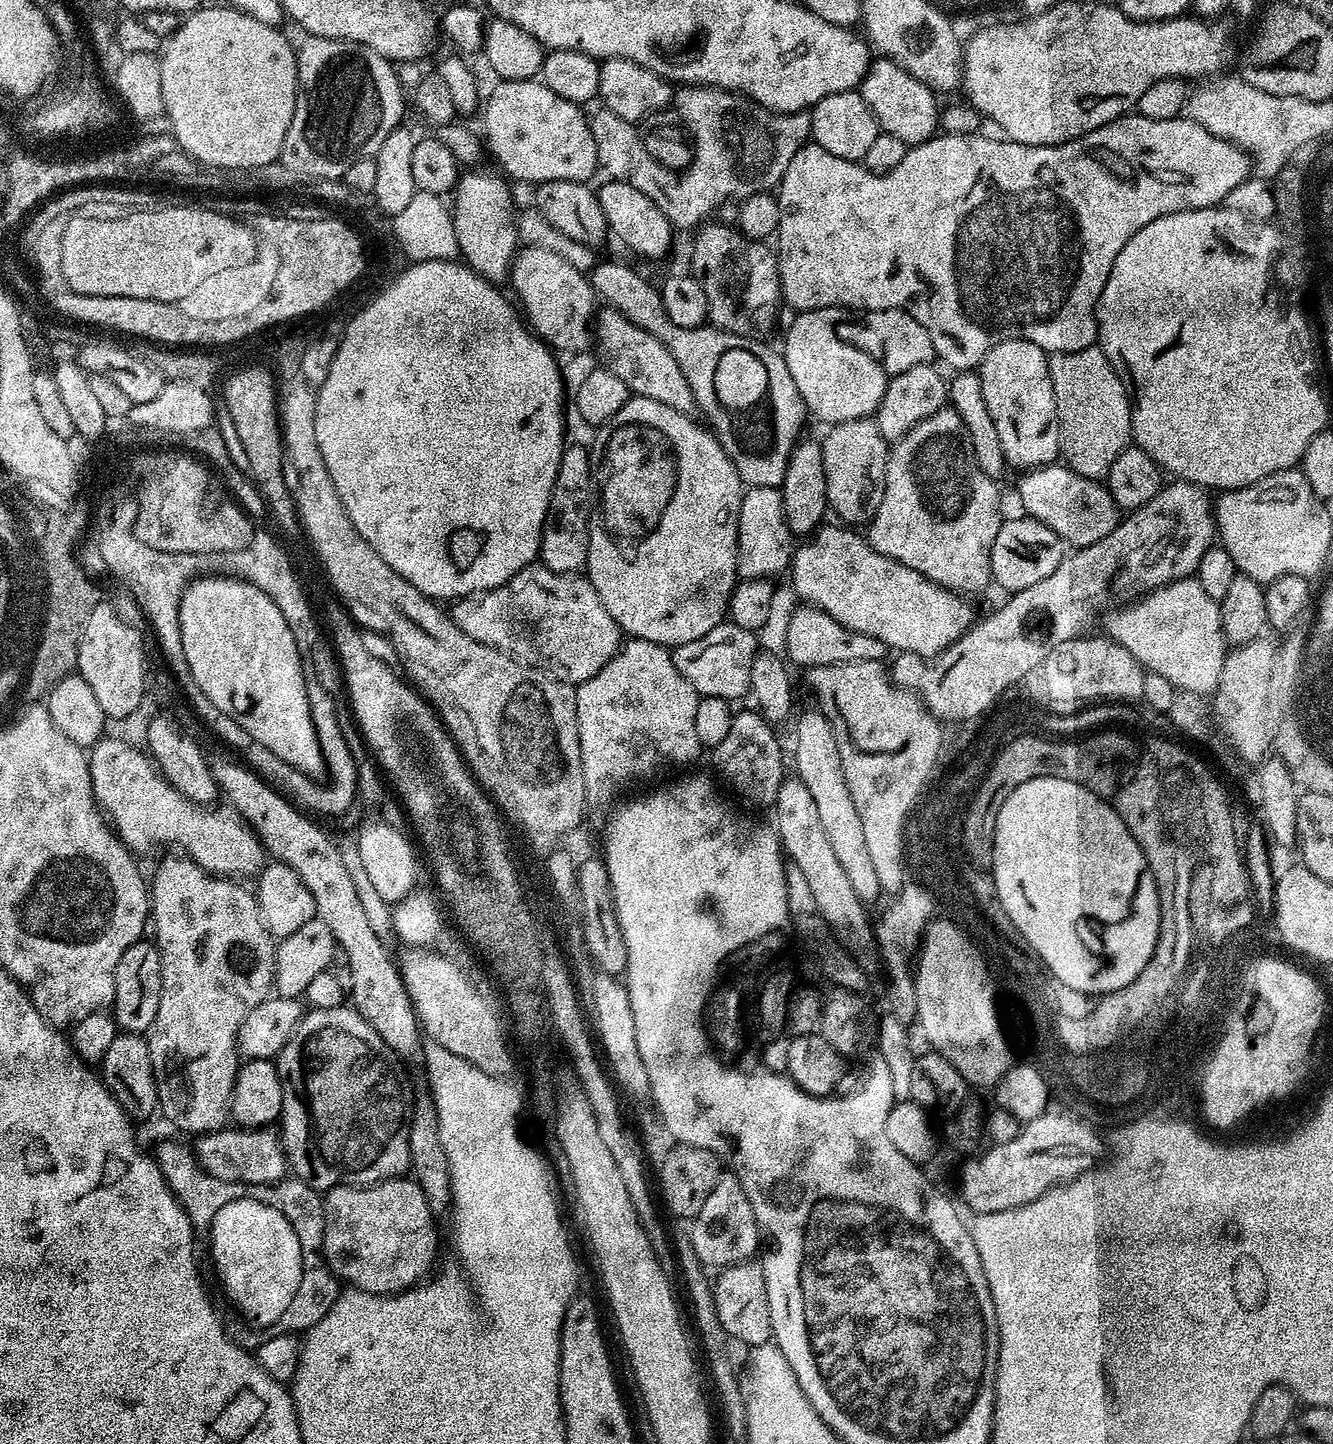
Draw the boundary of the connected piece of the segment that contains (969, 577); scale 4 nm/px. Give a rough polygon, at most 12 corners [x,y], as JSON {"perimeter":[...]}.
{"perimeter":[[945,406],[891,445],[874,550],[993,583],[997,481]]}

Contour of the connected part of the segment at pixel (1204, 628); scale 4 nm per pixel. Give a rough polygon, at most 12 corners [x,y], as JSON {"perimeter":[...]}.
{"perimeter":[[1196,579],[1107,613],[1147,671],[1200,693],[1230,648]]}

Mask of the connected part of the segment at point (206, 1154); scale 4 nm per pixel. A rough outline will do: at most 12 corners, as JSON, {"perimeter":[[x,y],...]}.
{"perimeter":[[225,1126],[194,1144],[222,1182],[273,1185],[289,1166],[267,1127]]}

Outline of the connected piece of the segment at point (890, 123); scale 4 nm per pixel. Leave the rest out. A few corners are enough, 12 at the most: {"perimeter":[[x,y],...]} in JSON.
{"perimeter":[[873,59],[858,91],[904,144],[937,131],[937,93]]}

